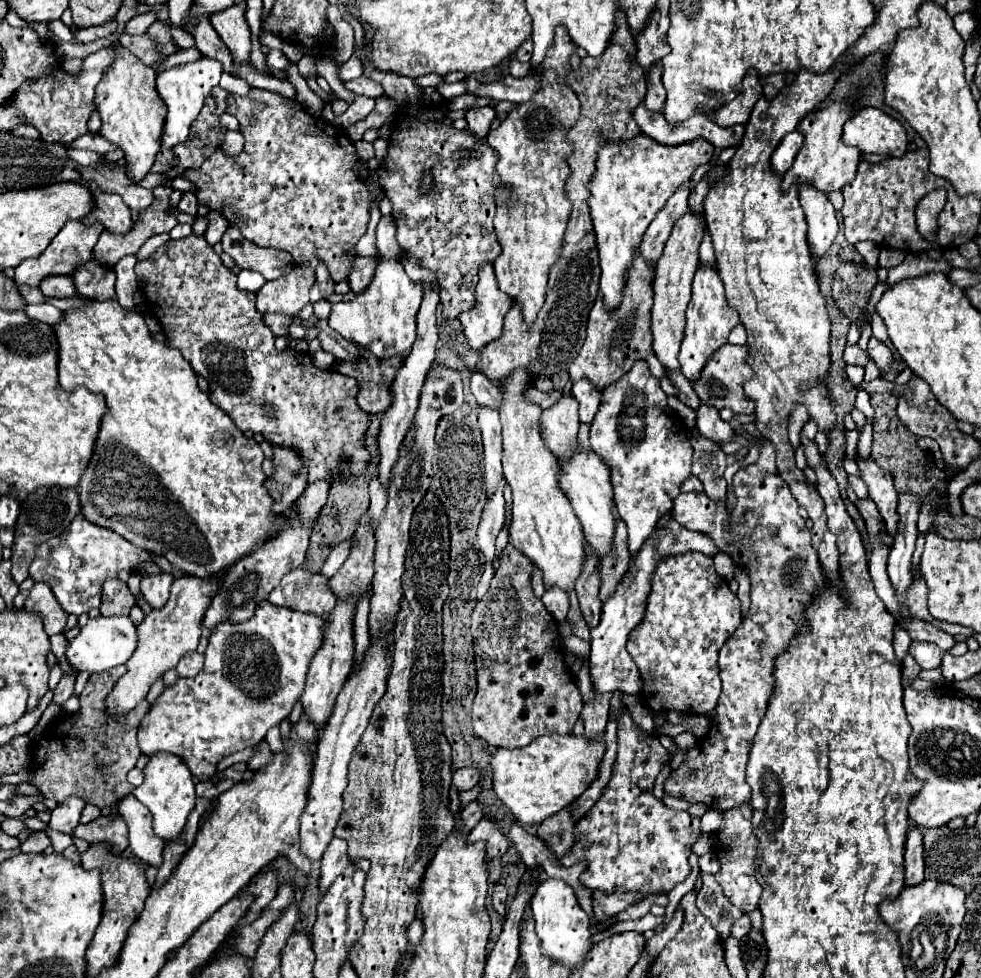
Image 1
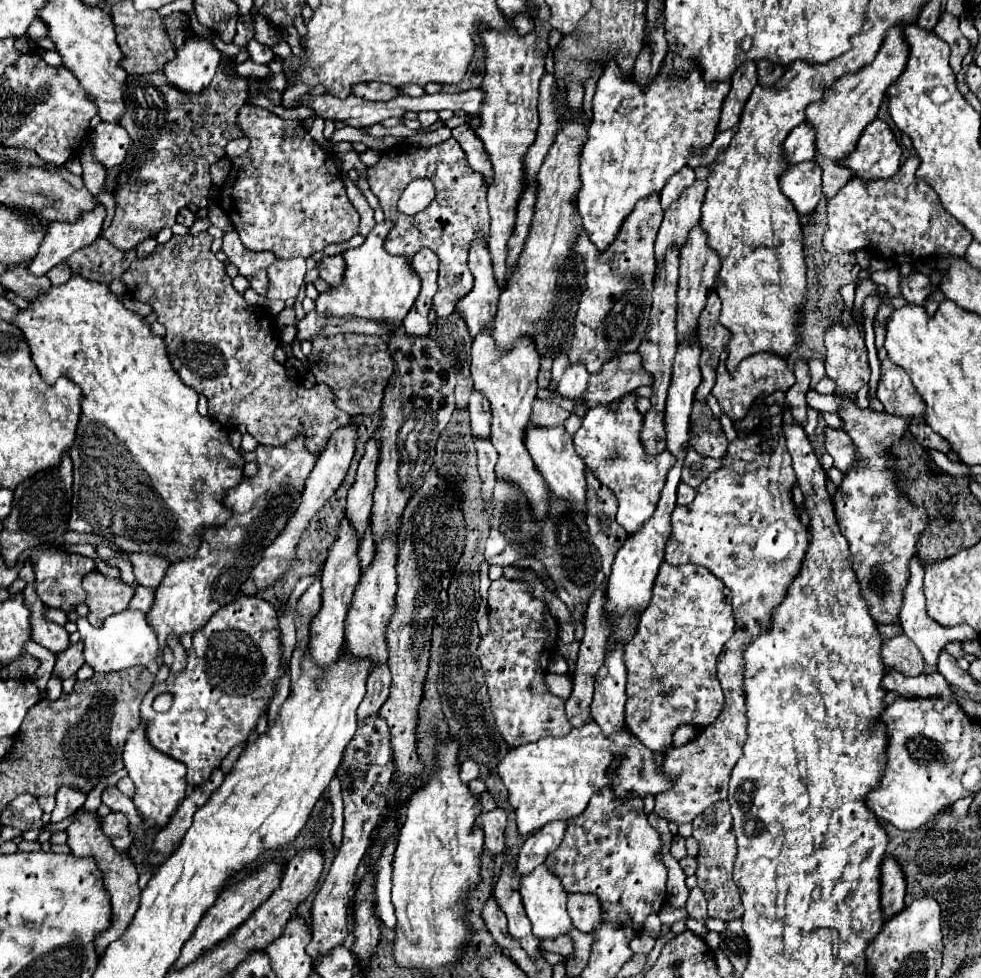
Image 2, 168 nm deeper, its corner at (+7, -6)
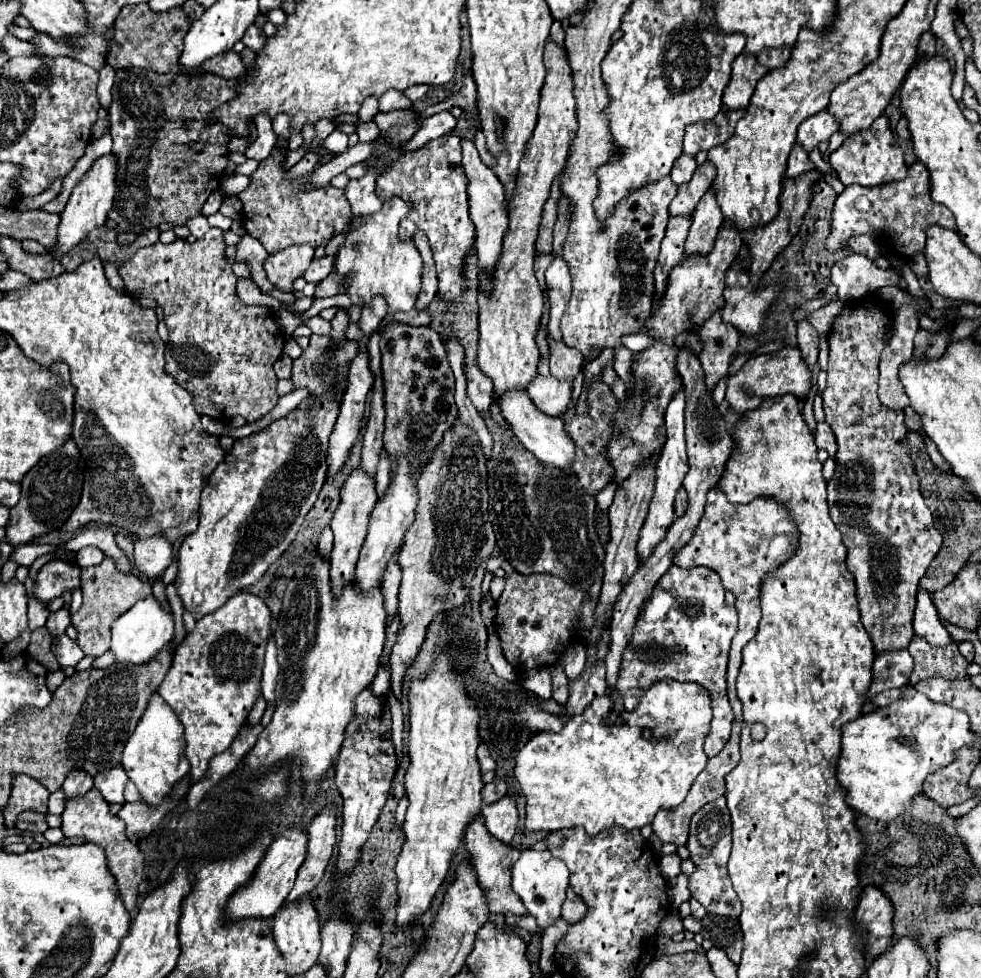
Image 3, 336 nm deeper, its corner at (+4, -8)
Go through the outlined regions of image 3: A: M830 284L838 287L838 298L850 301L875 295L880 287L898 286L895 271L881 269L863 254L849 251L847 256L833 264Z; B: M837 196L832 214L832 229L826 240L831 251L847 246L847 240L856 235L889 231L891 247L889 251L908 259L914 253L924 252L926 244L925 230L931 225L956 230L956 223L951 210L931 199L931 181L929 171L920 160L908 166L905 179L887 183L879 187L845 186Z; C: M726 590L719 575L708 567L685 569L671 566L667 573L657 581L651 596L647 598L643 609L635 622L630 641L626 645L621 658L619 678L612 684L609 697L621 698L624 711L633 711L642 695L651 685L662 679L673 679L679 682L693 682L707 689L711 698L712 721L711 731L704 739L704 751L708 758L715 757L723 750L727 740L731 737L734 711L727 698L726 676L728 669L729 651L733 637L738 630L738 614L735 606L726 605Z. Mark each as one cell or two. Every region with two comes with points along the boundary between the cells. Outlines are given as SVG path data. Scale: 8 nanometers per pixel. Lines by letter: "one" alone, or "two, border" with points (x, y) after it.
A: one
B: one
C: one

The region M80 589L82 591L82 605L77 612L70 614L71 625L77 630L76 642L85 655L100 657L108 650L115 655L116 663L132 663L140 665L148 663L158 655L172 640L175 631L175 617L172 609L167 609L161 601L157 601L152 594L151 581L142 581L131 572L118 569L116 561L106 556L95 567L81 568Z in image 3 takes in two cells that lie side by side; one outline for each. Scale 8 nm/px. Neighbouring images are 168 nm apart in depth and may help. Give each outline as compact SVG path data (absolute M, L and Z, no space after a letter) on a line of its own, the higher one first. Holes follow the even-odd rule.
M109 556L95 567L81 568L80 589L82 605L77 612L70 614L71 625L77 630L76 642L85 655L96 658L110 650L113 622L129 611L137 601L152 594L151 581L142 581L131 572L123 572Z
M153 594L140 599L113 622L110 650L115 655L116 663L140 665L153 660L172 640L174 627L175 617L172 609L167 609L161 601L153 597Z

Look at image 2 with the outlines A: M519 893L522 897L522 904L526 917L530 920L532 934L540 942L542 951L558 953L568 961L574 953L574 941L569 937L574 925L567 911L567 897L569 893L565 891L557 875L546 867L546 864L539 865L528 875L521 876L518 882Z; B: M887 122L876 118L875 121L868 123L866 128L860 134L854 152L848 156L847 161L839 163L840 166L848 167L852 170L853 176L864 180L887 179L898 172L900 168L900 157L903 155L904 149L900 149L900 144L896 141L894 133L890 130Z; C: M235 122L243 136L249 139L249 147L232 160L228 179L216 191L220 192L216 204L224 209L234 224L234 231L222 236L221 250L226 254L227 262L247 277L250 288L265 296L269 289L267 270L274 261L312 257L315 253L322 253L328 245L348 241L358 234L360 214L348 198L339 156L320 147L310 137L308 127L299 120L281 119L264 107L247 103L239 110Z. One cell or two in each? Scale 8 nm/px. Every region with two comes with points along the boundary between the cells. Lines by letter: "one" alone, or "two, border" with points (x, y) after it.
A: two, border (568, 934), (561, 934), (555, 938), (544, 938), (541, 941)
B: one
C: two, border (235, 229), (239, 241), (246, 248), (253, 251), (270, 251), (277, 258)

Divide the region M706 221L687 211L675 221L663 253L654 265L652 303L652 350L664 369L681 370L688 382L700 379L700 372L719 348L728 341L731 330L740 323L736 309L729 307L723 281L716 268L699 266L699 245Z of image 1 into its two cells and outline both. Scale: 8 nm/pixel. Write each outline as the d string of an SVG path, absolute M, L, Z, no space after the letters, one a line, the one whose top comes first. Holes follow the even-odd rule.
M691 211L679 217L665 242L663 253L654 265L654 302L651 311L652 350L657 360L667 370L680 370L678 355L683 342L686 309L692 295L693 279L699 268L699 245L705 233L705 224L706 221L701 219L701 215L695 215Z
M699 266L693 279L692 295L686 309L683 342L680 345L678 355L681 374L688 382L692 384L700 379L700 372L707 365L707 360L728 342L727 339L731 330L738 323L740 323L739 314L736 309L728 305L725 287L723 281L719 278L718 270Z

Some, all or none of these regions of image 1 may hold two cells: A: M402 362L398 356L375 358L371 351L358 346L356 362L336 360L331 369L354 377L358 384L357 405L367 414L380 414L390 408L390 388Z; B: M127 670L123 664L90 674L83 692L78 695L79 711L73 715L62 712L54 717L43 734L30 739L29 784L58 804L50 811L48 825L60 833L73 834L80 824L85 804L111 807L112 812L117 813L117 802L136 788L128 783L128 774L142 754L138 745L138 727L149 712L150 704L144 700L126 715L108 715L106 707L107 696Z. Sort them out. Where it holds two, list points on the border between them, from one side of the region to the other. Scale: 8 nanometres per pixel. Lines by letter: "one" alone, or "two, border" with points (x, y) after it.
A: one
B: two, border (86, 803), (81, 798), (70, 795), (58, 804)

